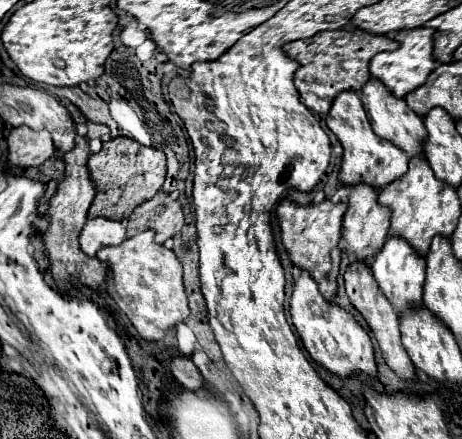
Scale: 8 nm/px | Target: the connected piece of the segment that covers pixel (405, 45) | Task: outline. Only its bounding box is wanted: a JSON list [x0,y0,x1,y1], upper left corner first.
[370,27,438,99]

